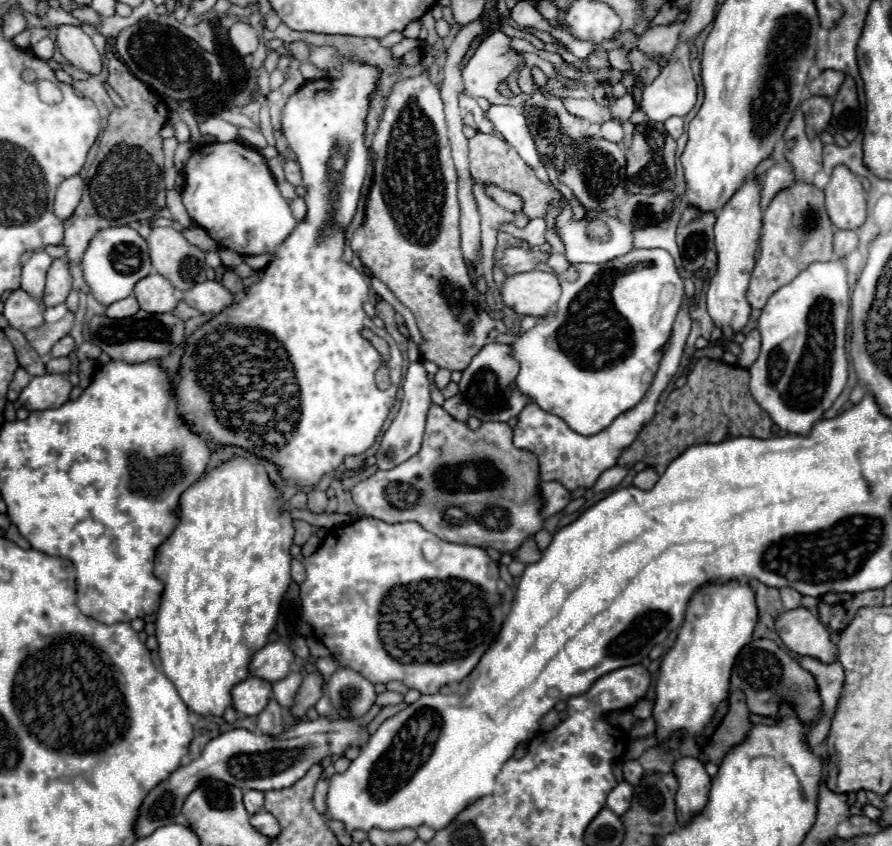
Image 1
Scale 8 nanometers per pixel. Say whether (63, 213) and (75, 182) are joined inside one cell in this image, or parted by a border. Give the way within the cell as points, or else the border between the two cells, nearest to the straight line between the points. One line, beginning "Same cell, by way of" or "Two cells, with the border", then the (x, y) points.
Same cell, by way of (69, 198)

